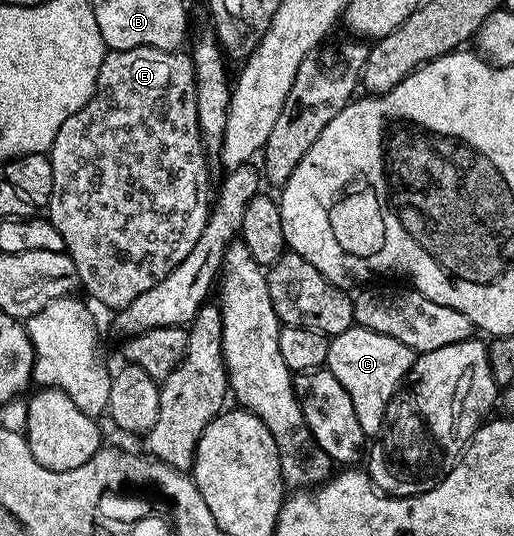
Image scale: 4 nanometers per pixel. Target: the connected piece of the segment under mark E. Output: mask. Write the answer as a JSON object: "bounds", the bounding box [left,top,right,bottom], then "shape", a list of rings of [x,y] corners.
{"bounds":[46,47,210,309],"shape":[[[135,47],[134,49],[126,49],[125,51],[108,51],[102,61],[102,69],[98,73],[98,81],[96,82],[96,91],[90,97],[90,101],[86,101],[86,105],[82,105],[82,109],[78,109],[78,113],[74,113],[74,117],[66,117],[66,121],[62,121],[62,129],[58,129],[58,133],[54,137],[50,148],[50,158],[52,168],[54,169],[54,193],[50,193],[50,201],[46,208],[46,217],[54,225],[54,229],[58,229],[58,233],[62,233],[62,241],[64,242],[64,251],[74,261],[74,269],[76,270],[76,278],[81,288],[85,287],[98,302],[104,307],[112,307],[111,309],[119,309],[130,305],[130,301],[134,301],[134,297],[138,297],[141,293],[146,293],[146,289],[154,289],[154,285],[158,285],[158,281],[162,281],[169,275],[174,268],[182,265],[182,261],[186,261],[186,257],[190,253],[190,249],[194,249],[194,245],[198,245],[198,237],[202,237],[202,229],[206,229],[206,221],[210,212],[210,195],[208,197],[208,159],[204,149],[204,138],[200,136],[200,126],[198,125],[198,105],[196,104],[196,78],[194,77],[194,69],[192,68],[192,56],[183,50],[163,51],[162,49],[154,49],[153,47]]]}

